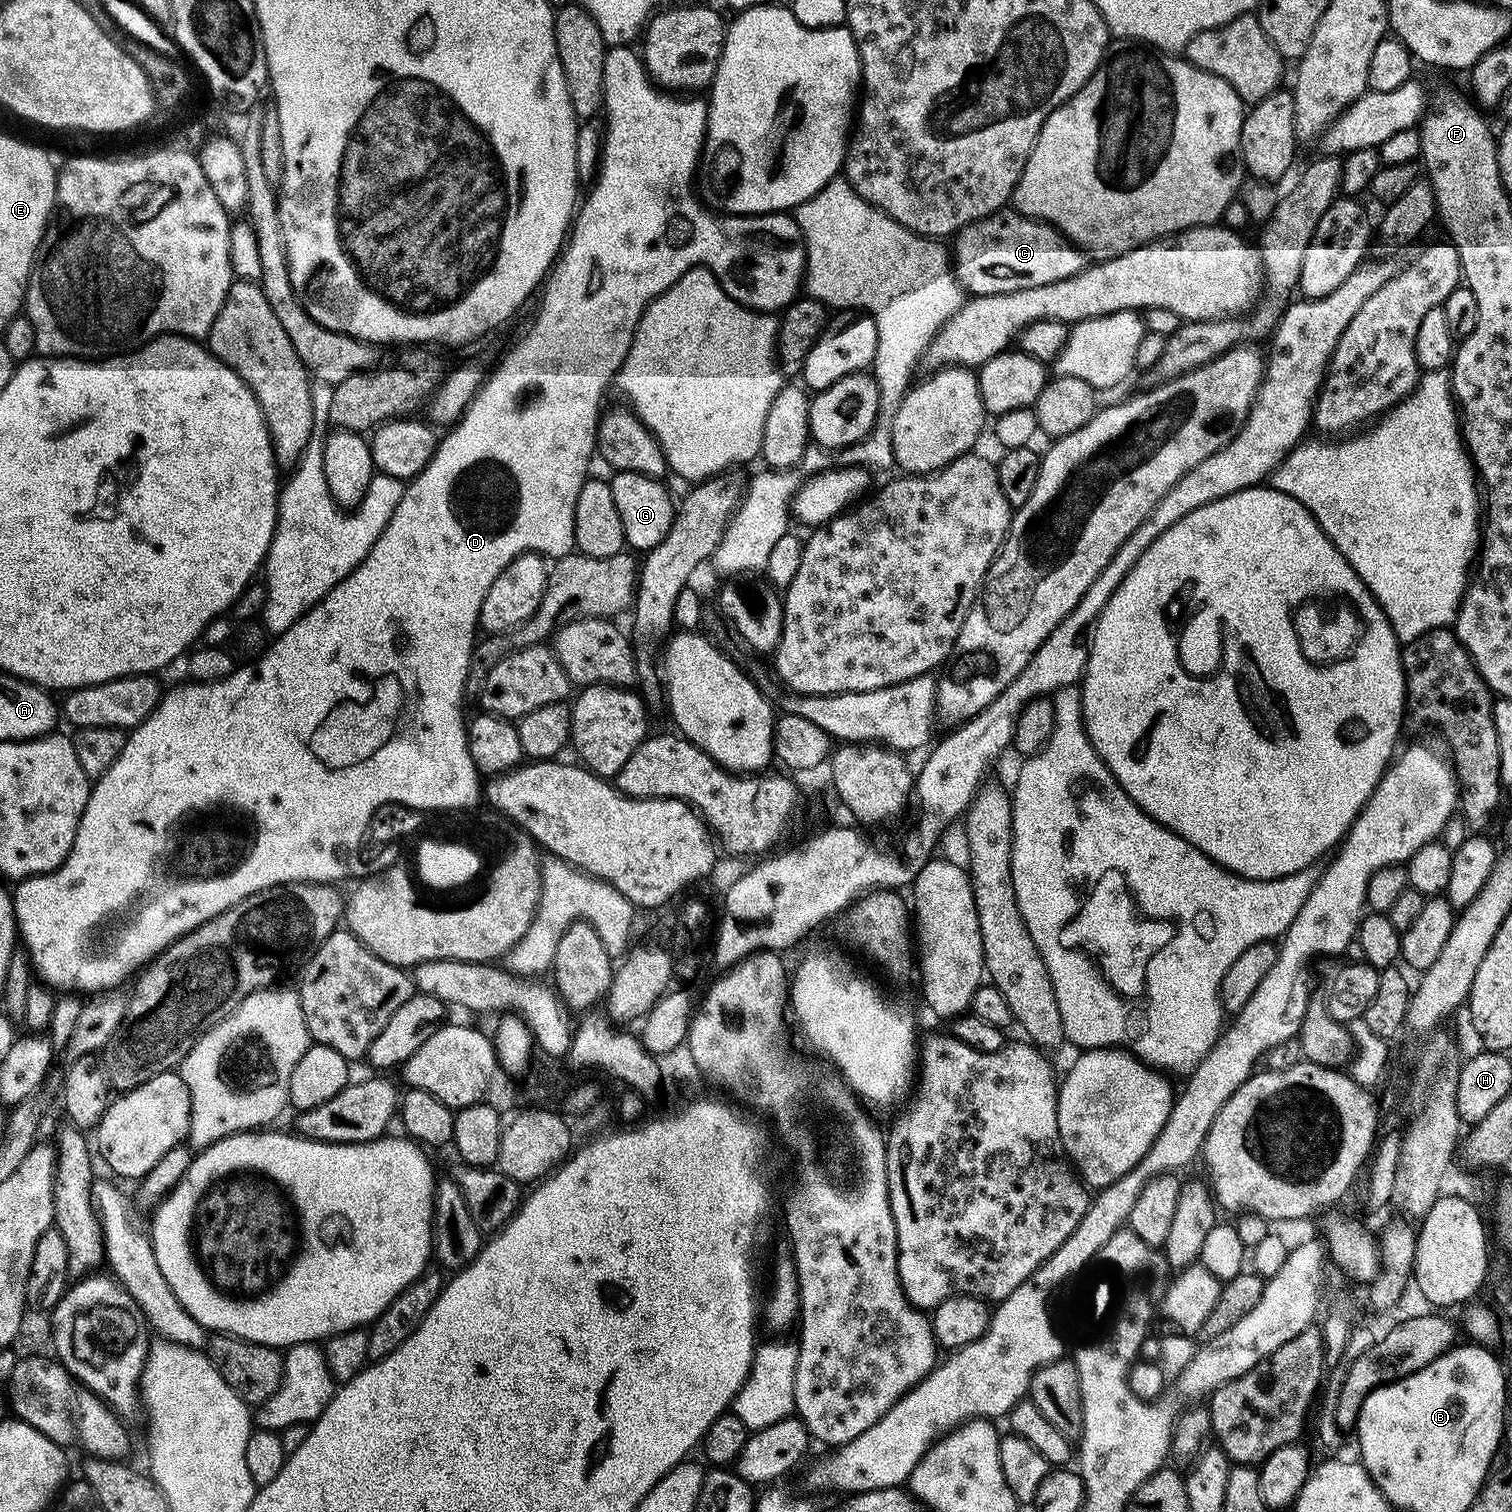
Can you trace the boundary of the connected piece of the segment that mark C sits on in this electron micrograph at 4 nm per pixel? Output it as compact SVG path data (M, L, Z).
M1001 210L992 216L976 220L961 228L954 237L950 248L950 259L960 287L972 296L989 296L1003 292L1017 292L1034 286L1046 286L1050 282L1062 282L1062 278L1070 278L1084 271L1086 256L1067 236L1064 236L1052 225L1042 220L1033 220L1015 210Z

